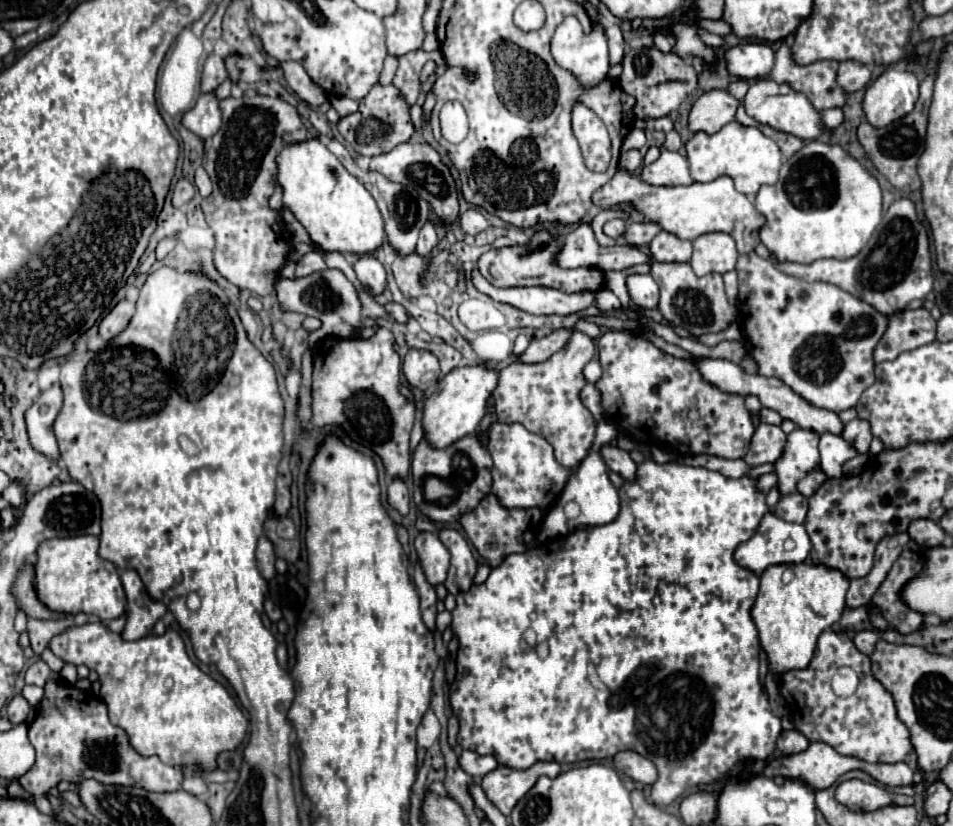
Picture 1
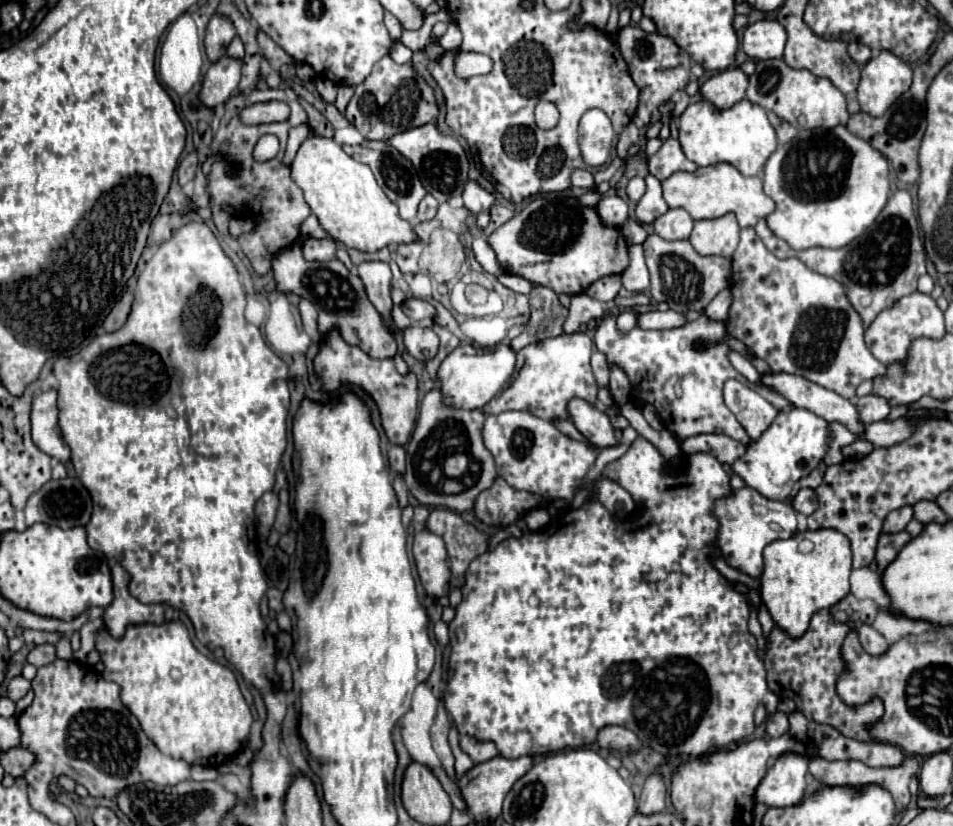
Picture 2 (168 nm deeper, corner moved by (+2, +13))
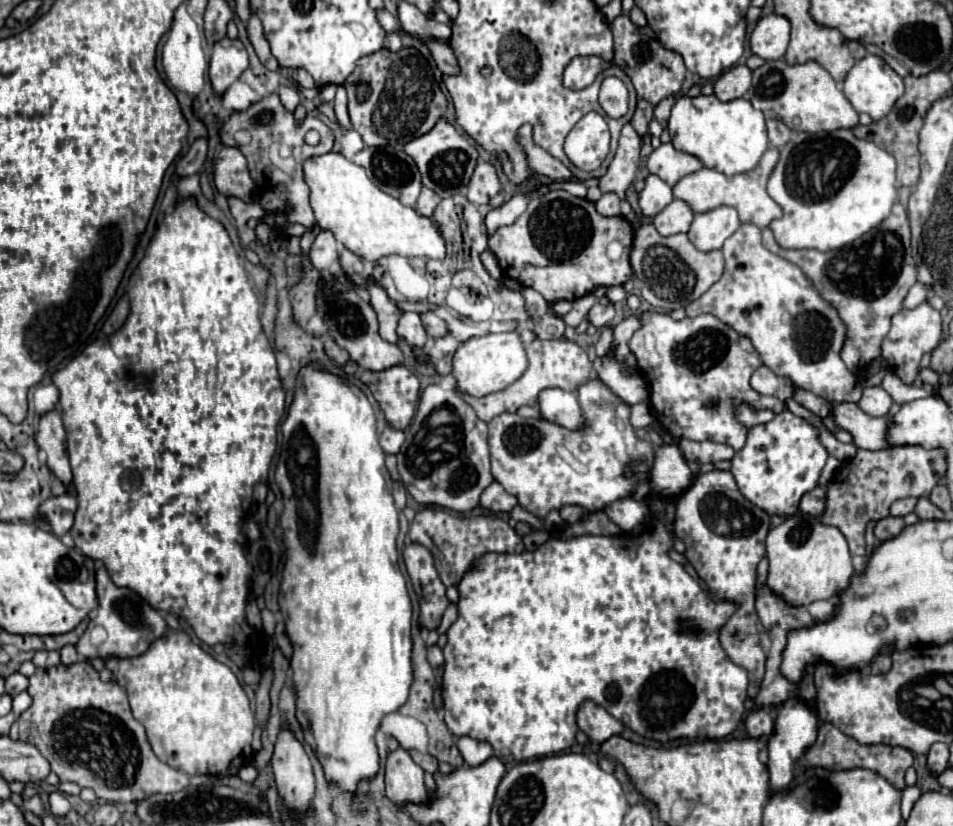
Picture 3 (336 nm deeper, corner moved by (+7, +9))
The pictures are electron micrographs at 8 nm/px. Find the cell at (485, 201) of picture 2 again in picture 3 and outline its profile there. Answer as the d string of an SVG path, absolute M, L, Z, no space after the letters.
M480 161L474 175L472 175L472 181L468 185L468 195L466 197L476 205L484 205L498 191L500 191L500 179L498 179L496 167L492 163Z

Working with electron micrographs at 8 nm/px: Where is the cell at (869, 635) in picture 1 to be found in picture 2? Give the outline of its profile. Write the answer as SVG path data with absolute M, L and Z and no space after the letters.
M863 623L857 627L857 635L859 635L859 641L863 645L863 649L871 655L881 655L889 645L887 641L883 639L883 635L879 635L871 625Z

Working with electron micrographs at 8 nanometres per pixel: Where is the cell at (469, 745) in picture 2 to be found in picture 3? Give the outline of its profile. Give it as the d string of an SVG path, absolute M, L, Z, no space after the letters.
M460 737L456 745L458 745L466 765L480 765L492 755L492 745L490 743L474 741L472 737Z

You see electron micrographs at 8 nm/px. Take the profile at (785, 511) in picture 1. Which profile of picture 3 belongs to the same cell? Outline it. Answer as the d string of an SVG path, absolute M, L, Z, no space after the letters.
M816 487L810 493L806 493L798 507L802 513L808 513L812 517L820 517L826 511L826 489Z

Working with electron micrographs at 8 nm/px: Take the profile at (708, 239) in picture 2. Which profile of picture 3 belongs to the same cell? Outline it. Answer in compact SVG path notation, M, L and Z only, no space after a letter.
M722 205L706 213L696 213L688 237L700 251L714 251L720 249L738 227L740 219L736 209Z

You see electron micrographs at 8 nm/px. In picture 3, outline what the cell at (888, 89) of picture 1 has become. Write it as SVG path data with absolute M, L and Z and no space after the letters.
M866 55L864 59L856 61L856 65L848 71L846 79L842 81L842 89L844 89L846 99L852 103L852 107L858 113L868 113L874 121L878 121L886 117L886 113L894 107L898 97L902 97L904 83L902 83L902 77L894 73L894 69L890 69L882 57Z

